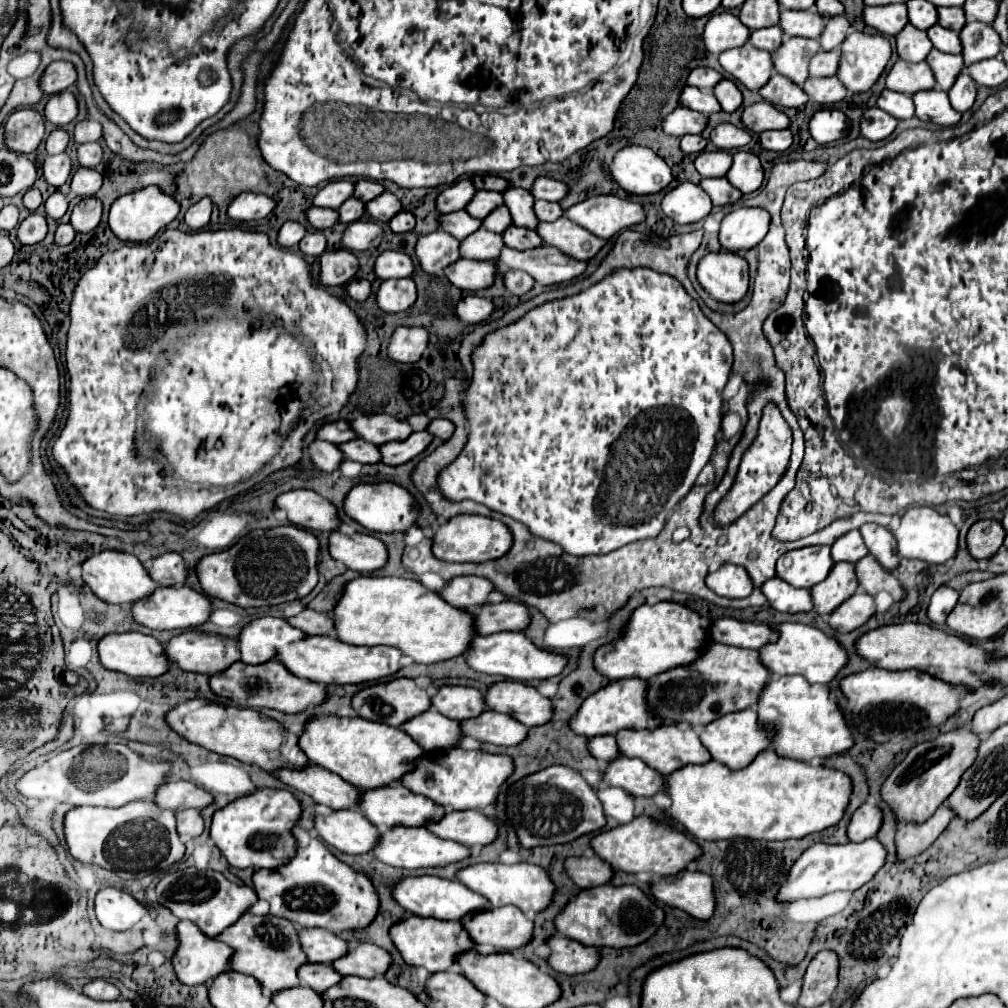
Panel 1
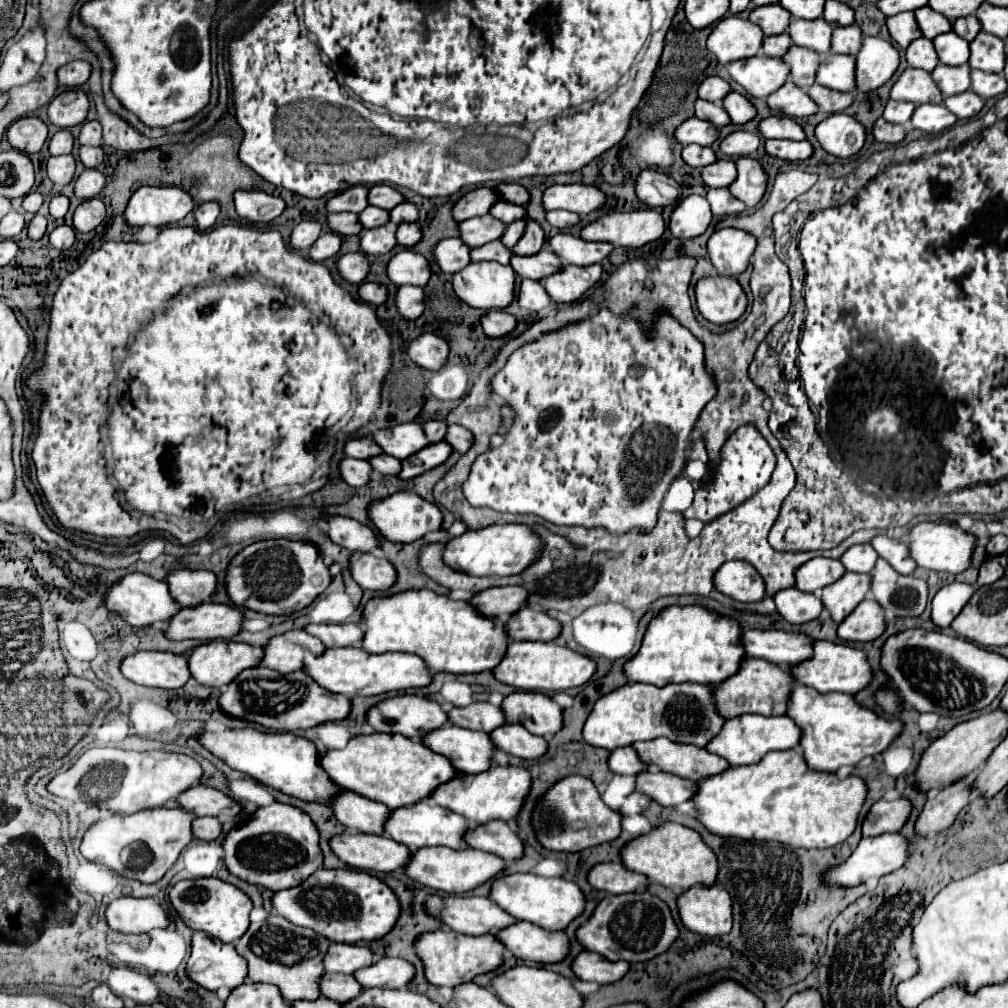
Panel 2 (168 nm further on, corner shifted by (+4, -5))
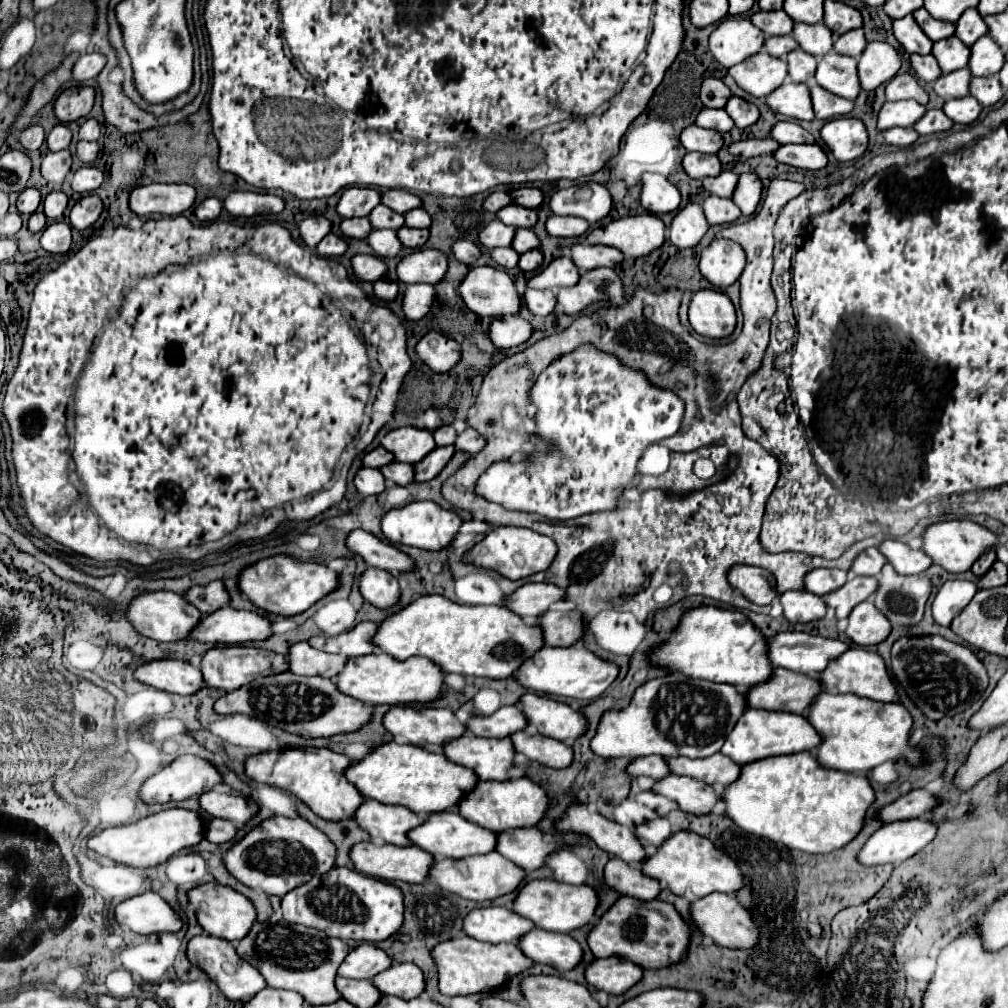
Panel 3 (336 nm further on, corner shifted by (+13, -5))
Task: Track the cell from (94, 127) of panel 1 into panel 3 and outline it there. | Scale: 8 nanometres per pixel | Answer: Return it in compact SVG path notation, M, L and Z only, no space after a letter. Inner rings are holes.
M87 119L83 125L81 125L81 129L79 129L79 139L81 141L97 141L97 137L99 137L99 123L95 121L95 119Z

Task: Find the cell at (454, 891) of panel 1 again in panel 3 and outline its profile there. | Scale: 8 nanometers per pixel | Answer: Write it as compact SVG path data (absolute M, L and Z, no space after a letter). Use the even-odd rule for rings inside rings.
M481 907L463 919L465 935L487 943L517 943L531 929L533 923L529 919L511 913L507 907Z

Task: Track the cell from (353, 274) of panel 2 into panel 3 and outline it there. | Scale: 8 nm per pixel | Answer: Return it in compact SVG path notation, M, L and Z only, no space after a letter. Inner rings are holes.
M355 255L351 269L359 281L377 281L385 275L385 263L373 255Z

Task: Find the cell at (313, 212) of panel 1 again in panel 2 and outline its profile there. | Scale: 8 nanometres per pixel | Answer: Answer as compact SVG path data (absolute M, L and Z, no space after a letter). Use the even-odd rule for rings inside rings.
M330 213L328 225L338 235L360 235L364 231L356 213Z

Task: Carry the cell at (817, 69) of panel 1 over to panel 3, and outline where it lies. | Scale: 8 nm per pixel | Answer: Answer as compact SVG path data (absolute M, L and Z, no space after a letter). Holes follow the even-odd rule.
M829 51L817 65L815 81L823 89L839 97L855 99L857 93L861 91L857 79L857 59Z

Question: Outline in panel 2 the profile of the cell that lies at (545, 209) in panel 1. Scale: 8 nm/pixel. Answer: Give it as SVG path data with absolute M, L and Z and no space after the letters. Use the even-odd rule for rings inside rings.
M558 209L558 211L548 211L546 221L556 229L568 229L568 227L574 227L574 225L580 223L580 215Z

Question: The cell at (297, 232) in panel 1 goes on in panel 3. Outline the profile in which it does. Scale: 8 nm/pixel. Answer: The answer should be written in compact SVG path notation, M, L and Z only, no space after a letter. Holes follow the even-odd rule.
M309 217L299 223L301 239L309 249L315 249L319 239L323 239L329 233L329 229L331 229L331 223L325 217Z

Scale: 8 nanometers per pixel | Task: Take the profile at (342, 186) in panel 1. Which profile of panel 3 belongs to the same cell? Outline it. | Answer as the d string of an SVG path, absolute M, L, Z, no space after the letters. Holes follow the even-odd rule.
M349 187L339 203L335 205L335 211L341 217L367 217L373 207L381 203L379 191L371 187Z

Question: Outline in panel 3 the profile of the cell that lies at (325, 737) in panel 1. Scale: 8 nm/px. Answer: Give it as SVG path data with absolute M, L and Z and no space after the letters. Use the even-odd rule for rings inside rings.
M395 741L371 749L361 761L351 763L343 775L365 799L375 799L385 805L403 805L413 813L437 813L455 807L477 783L477 775L473 775L471 769L451 763L445 755L429 753L417 745L399 745Z

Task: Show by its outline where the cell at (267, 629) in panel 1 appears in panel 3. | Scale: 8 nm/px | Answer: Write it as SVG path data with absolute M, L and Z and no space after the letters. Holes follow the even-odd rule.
M305 641L293 643L287 653L289 671L295 675L319 675L319 677L333 679L339 673L339 669L343 669L345 661L347 657L317 651L309 647L309 643Z

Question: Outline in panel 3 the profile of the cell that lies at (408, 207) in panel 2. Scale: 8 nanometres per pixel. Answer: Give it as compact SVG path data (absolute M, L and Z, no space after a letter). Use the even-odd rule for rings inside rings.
M421 207L407 211L403 217L405 217L407 227L429 227L431 225L431 217Z

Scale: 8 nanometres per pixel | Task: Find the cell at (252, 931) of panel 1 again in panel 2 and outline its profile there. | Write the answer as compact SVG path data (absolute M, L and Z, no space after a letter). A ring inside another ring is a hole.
M272 915L262 923L250 923L248 931L236 941L238 953L248 961L248 979L256 983L272 983L280 987L284 999L316 1001L320 997L320 979L324 977L324 955L330 939L316 935L308 927L296 927L280 915Z

